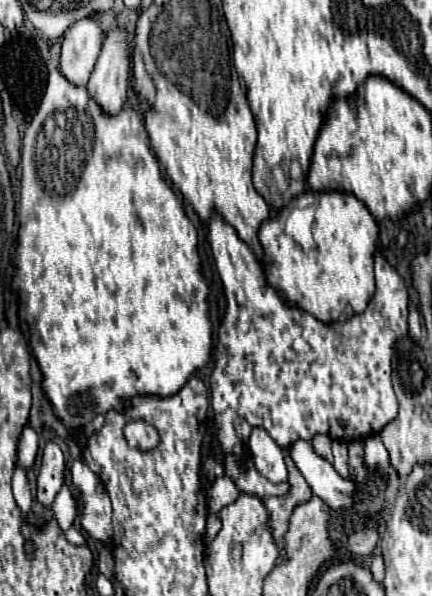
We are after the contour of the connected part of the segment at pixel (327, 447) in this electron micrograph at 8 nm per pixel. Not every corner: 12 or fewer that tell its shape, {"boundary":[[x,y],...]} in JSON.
{"boundary":[[316,435],[311,442],[315,452],[332,463],[332,439]]}

